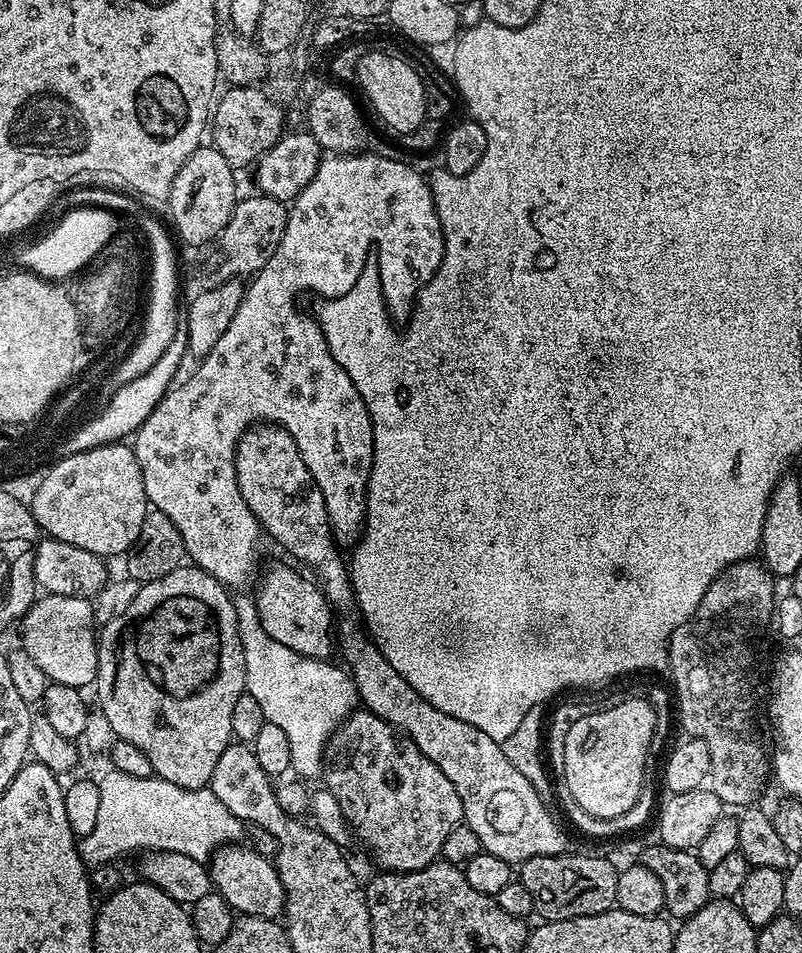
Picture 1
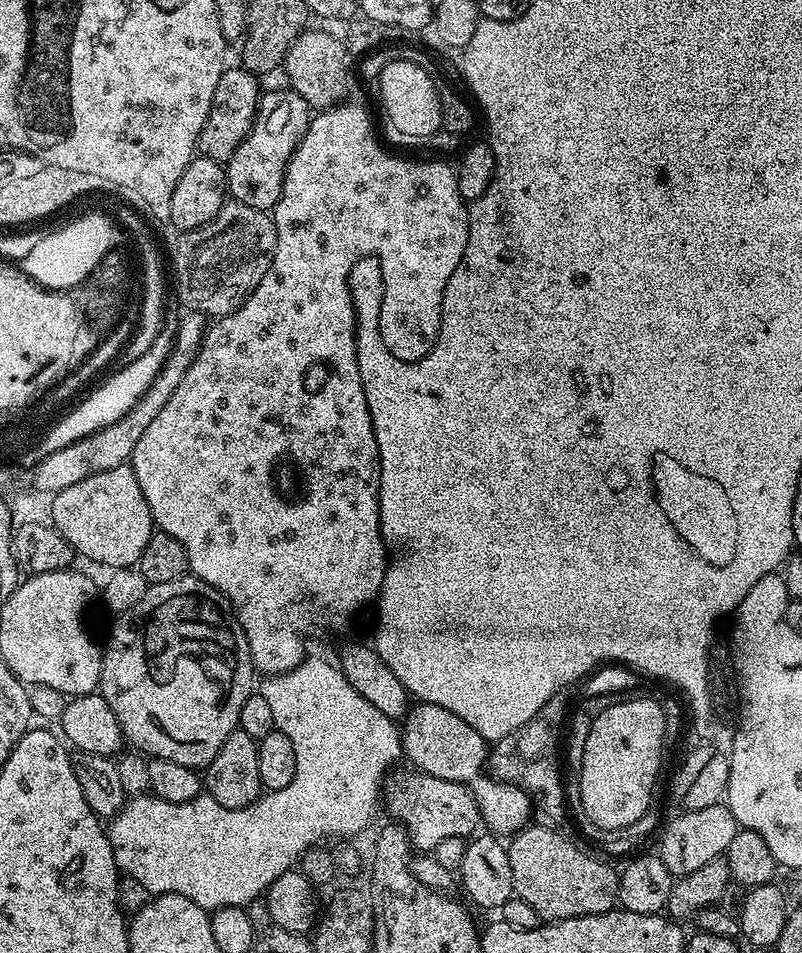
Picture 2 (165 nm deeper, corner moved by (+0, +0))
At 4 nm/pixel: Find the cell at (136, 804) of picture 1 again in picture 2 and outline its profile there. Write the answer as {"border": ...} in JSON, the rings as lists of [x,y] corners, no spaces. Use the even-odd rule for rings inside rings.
{"border":[[[305,658],[301,664],[294,666],[290,671],[277,676],[269,676],[263,682],[265,684],[261,688],[259,685],[258,692],[259,695],[266,698],[266,703],[270,705],[270,710],[274,714],[276,731],[286,734],[286,738],[290,738],[290,743],[294,746],[294,754],[298,754],[298,770],[294,770],[294,782],[290,782],[290,786],[282,786],[282,790],[265,791],[259,800],[255,800],[245,808],[227,808],[216,801],[213,796],[207,794],[195,796],[193,800],[186,802],[166,802],[151,794],[131,797],[107,825],[108,841],[110,850],[114,850],[114,862],[117,869],[125,876],[136,878],[151,894],[166,892],[182,894],[186,898],[190,898],[190,902],[194,902],[206,910],[215,910],[222,906],[243,908],[251,905],[261,899],[262,894],[267,892],[280,875],[295,869],[300,857],[309,848],[317,847],[321,842],[335,841],[337,838],[354,838],[350,836],[358,835],[375,818],[376,807],[379,804],[381,807],[382,785],[389,775],[388,767],[402,756],[402,732],[397,721],[386,718],[386,714],[382,714],[382,710],[378,710],[371,702],[366,702],[366,698],[362,698],[362,694],[358,694],[358,690],[354,690],[354,686],[350,686],[350,682],[335,663],[327,664],[324,660]]]}

